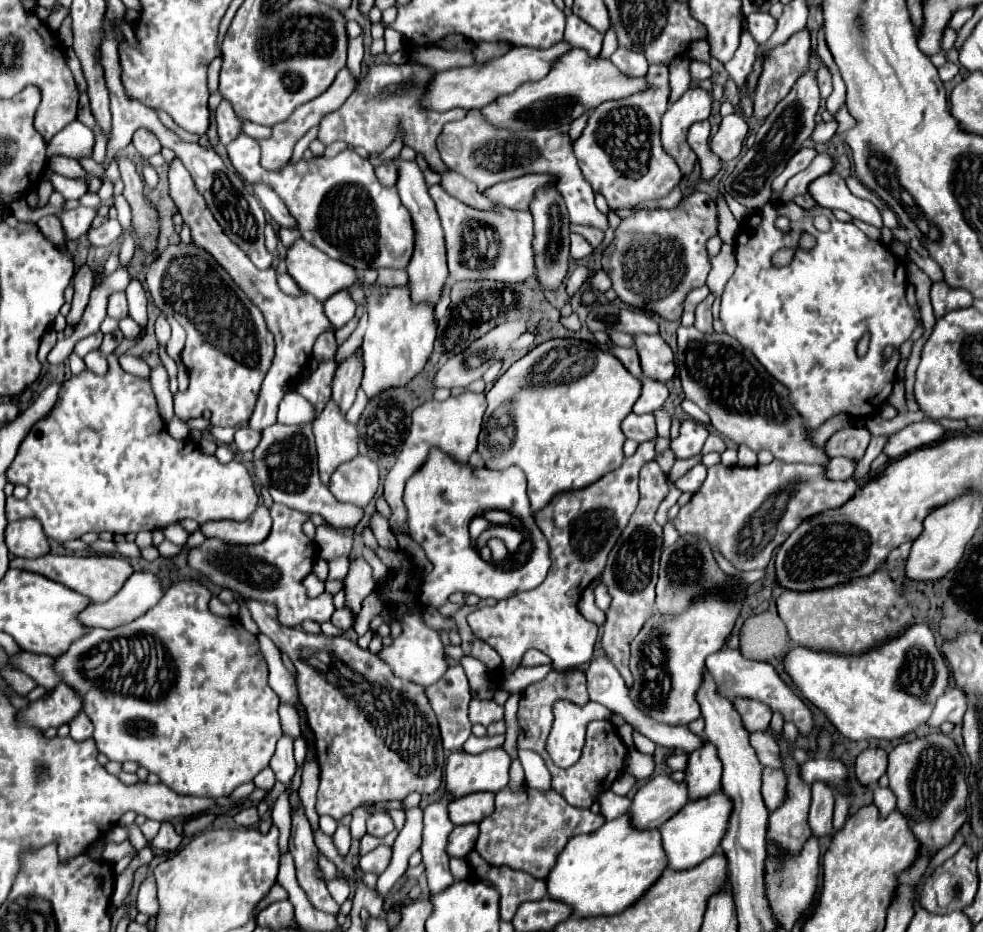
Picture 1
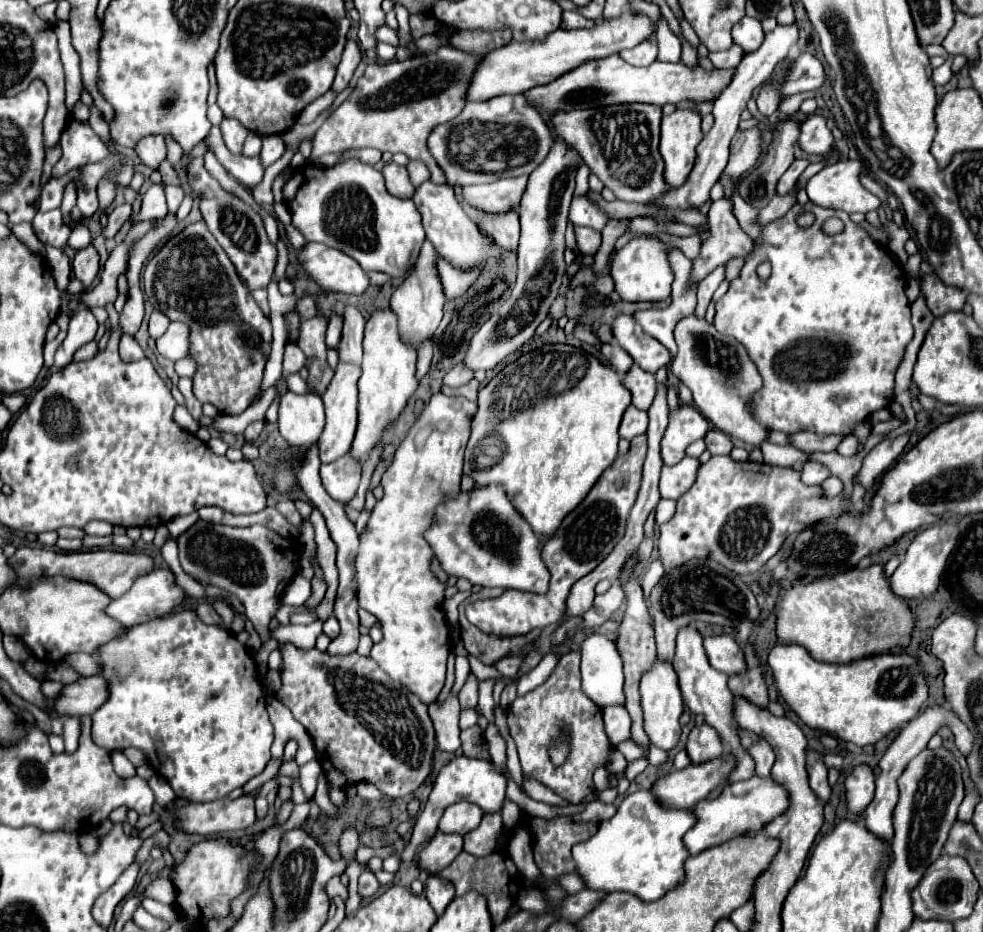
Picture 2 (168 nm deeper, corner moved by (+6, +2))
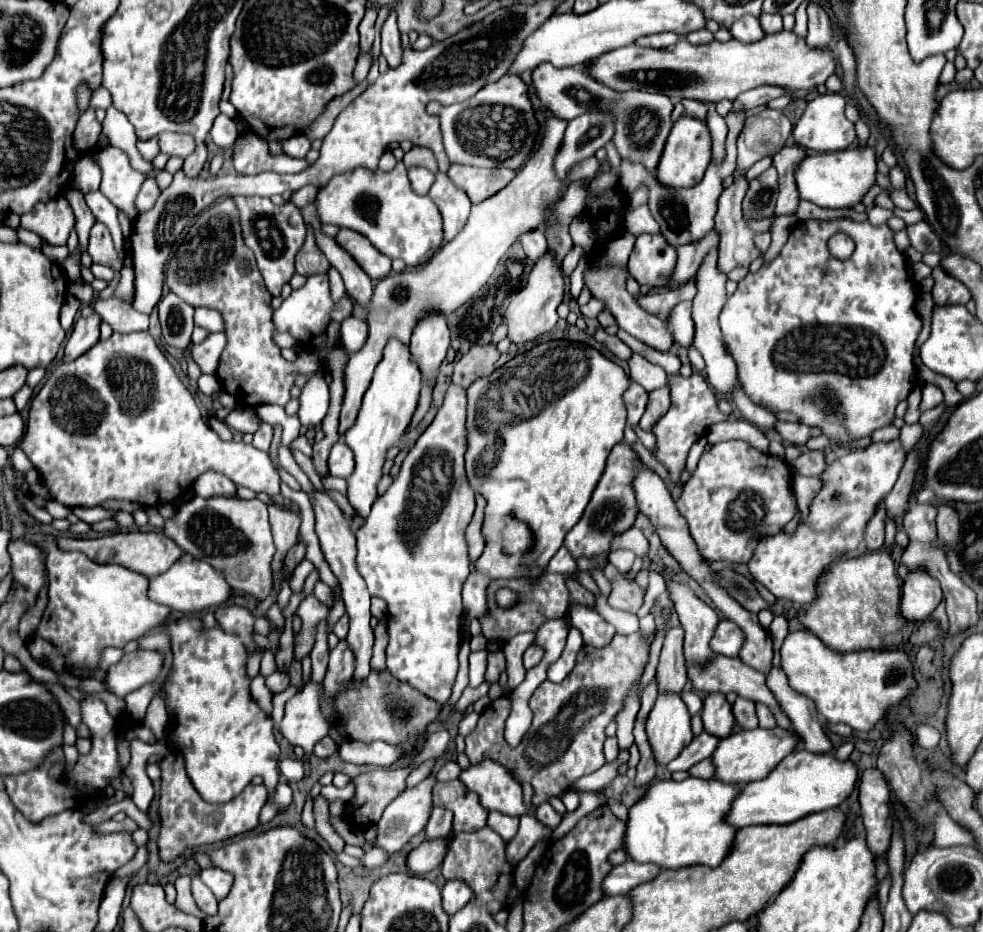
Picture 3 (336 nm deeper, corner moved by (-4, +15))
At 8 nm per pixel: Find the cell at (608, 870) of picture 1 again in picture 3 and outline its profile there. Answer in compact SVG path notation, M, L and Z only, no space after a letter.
M688 777L684 781L656 781L644 797L630 809L624 831L624 849L634 863L652 863L660 869L684 869L694 865L718 867L726 857L726 845L734 839L736 829L724 821L730 801L738 795L736 785L722 785L712 779Z

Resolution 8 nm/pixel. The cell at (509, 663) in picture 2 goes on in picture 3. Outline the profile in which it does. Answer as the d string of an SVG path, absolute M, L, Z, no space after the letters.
M488 651L488 669L486 669L486 681L496 683L498 675L504 671L506 667L506 659L504 659L504 651Z

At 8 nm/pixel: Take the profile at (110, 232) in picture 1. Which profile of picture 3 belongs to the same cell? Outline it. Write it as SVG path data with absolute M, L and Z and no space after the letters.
M148 177L142 183L142 189L140 189L138 197L134 199L134 207L138 209L138 213L144 213L146 209L150 209L154 205L154 201L158 199L158 193L160 193L160 189L158 189L156 181L152 177Z

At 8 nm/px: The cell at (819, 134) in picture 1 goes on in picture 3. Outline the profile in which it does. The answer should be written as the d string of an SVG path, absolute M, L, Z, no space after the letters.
M824 93L812 99L806 105L800 121L794 125L794 131L792 131L798 145L804 149L814 149L814 151L840 151L850 147L856 139L856 131L854 131L854 123L850 123L844 117L844 105L846 101L840 93Z

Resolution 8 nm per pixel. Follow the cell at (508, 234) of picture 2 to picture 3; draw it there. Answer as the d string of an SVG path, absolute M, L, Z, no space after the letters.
M532 229L522 233L522 237L518 237L518 241L522 243L526 255L534 261L534 257L540 257L546 251L546 237L542 233L542 229Z

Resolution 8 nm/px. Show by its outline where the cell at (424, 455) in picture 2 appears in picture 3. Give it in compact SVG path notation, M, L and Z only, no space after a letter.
M450 385L444 397L442 407L438 409L434 421L424 429L424 433L418 437L416 445L408 451L406 459L402 461L400 467L400 475L396 477L396 481L388 487L388 491L378 497L372 505L372 511L366 519L366 523L356 531L356 539L358 539L358 571L364 577L370 595L382 597L388 605L388 647L386 647L386 665L390 669L390 673L394 677L398 677L400 681L408 681L410 685L414 685L420 693L424 693L426 697L436 699L440 705L446 703L450 699L452 693L452 685L458 673L458 649L460 649L460 631L462 631L462 597L460 597L460 589L462 589L462 581L466 581L468 573L470 573L470 559L468 559L468 551L466 551L466 539L464 539L464 531L474 515L474 491L470 489L470 483L466 479L466 471L464 471L464 453L466 453L466 405L468 405L468 397L466 397L466 389L460 385Z

